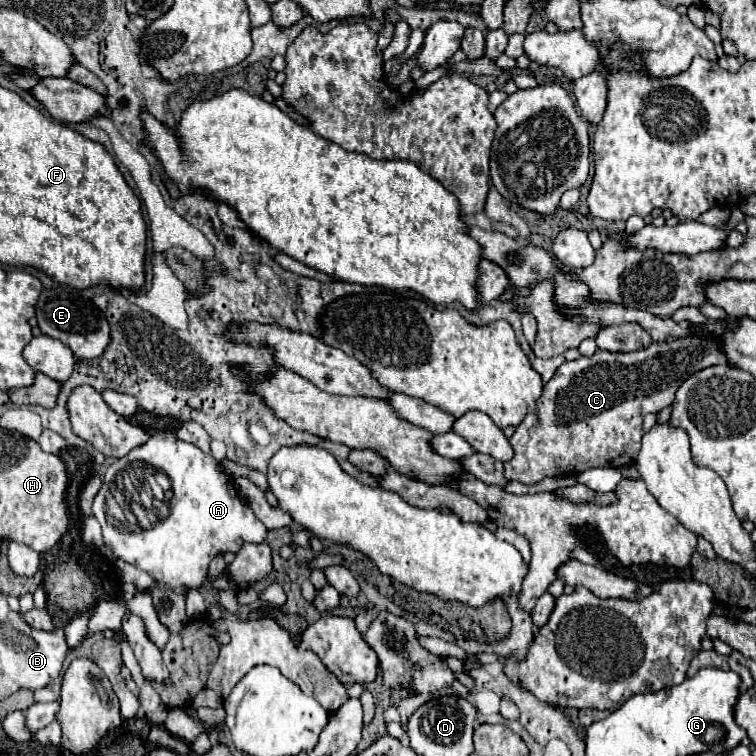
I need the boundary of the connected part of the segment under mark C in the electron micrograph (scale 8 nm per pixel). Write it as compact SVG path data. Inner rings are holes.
M681 307L677 309L677 313L673 313L673 321L675 323L689 321L693 325L699 325L705 335L691 333L675 341L663 341L663 343L655 341L649 347L633 353L609 353L609 351L597 349L591 357L579 357L575 361L563 363L555 371L551 381L543 387L541 401L537 401L537 413L527 415L523 423L515 429L513 437L509 439L515 449L515 457L509 463L505 463L505 477L509 477L509 481L535 485L545 477L577 475L593 467L627 467L635 463L641 449L643 417L647 413L657 415L661 409L669 407L673 403L675 391L693 373L707 369L711 365L731 363L721 347L723 333L737 329L737 325L731 319L727 319L727 323L719 323L701 315L697 307Z

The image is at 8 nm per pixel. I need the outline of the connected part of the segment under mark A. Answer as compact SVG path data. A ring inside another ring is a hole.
M157 431L145 445L133 449L125 459L111 465L105 473L105 483L93 501L93 515L103 527L103 541L113 553L117 553L117 559L147 571L157 583L171 589L201 587L207 581L209 563L215 555L227 551L237 553L243 543L263 543L265 539L265 525L241 499L235 483L219 469L219 463L199 447L163 431ZM133 461L141 461L143 477L161 487L161 495L155 497L155 503L169 503L169 515L155 521L151 529L125 531L107 521L105 497L117 471Z

